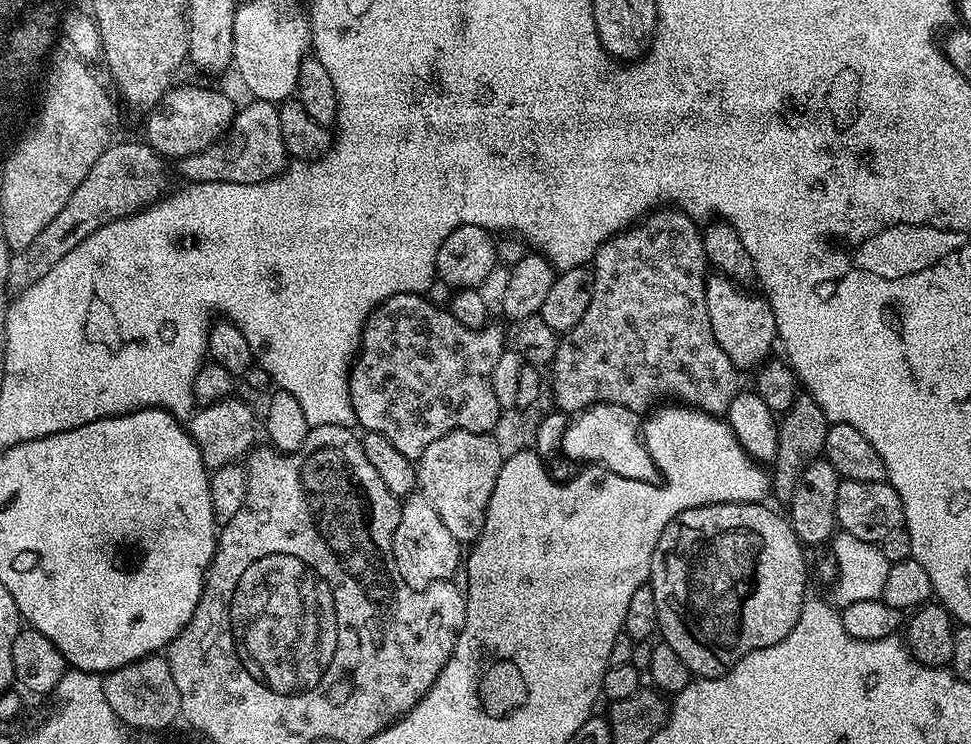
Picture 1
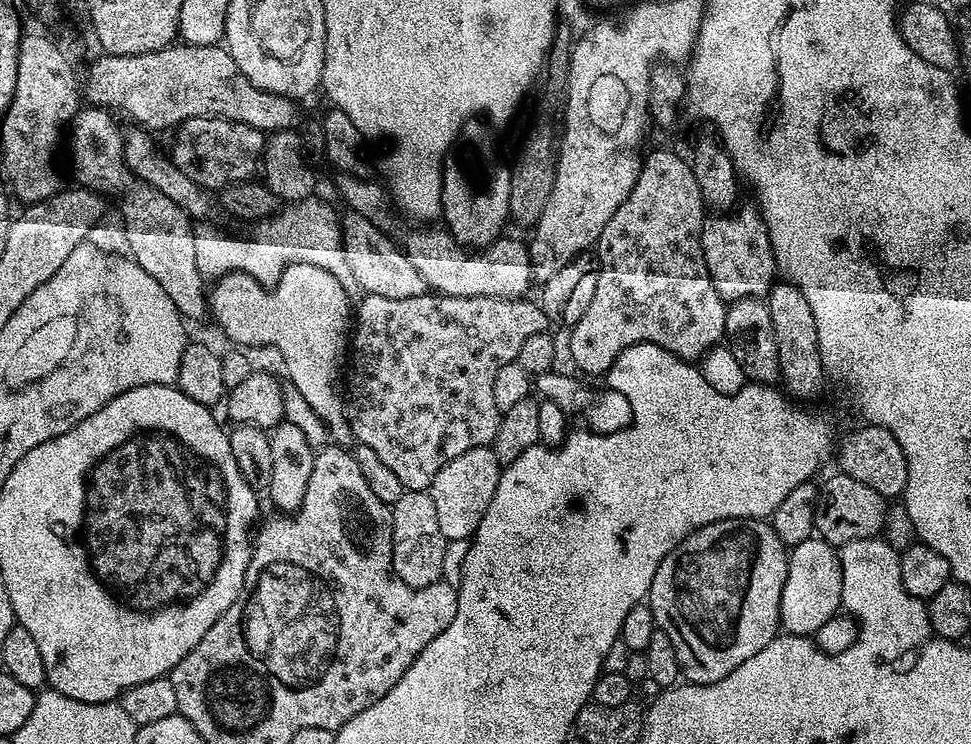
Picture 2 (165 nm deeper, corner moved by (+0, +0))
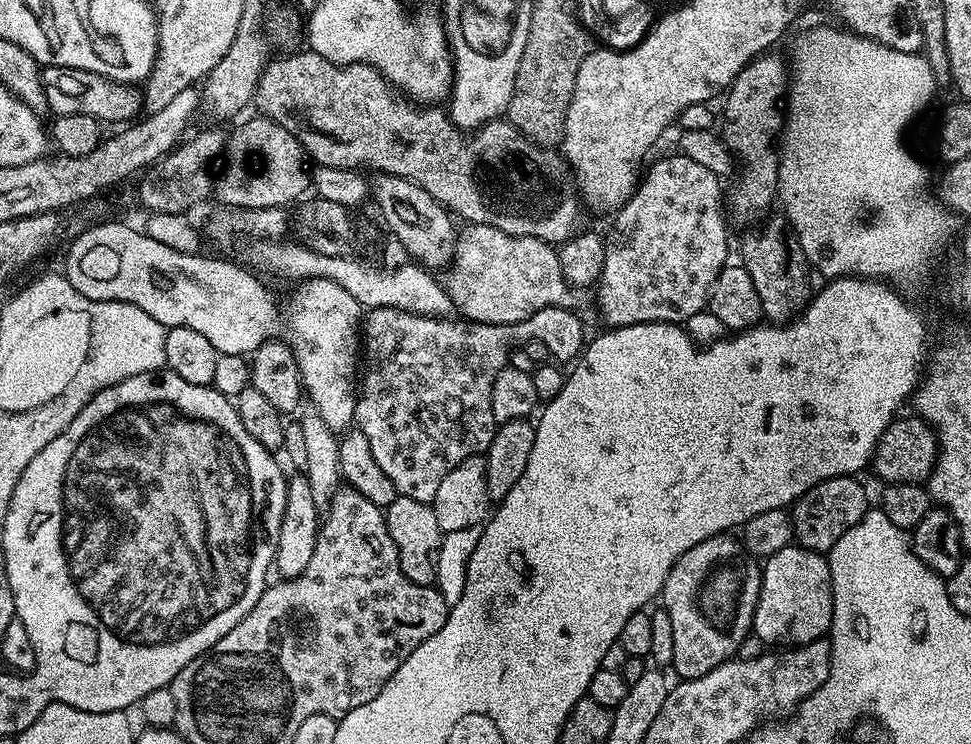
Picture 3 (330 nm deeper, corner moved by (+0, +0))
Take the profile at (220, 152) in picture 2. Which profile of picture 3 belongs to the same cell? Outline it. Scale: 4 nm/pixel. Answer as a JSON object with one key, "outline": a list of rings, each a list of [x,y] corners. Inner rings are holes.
{"outline":[[[253,115],[253,120],[249,124],[244,124],[236,133],[231,133],[227,141],[226,151],[223,153],[224,169],[214,180],[214,196],[222,203],[228,204],[229,209],[237,208],[284,208],[288,204],[295,205],[301,199],[300,195],[310,188],[310,164],[306,159],[304,147],[278,122],[267,120],[265,116]]]}

